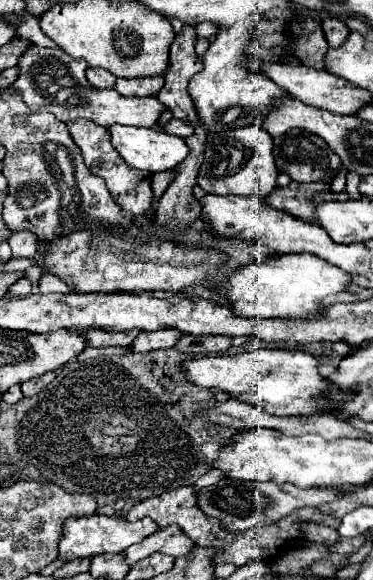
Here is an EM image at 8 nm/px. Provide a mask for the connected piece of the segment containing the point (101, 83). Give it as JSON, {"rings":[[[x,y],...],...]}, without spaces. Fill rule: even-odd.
{"rings":[[[88,67],[86,69],[86,79],[96,89],[112,89],[112,85],[116,83],[116,77],[110,71],[100,69],[100,67]]]}

